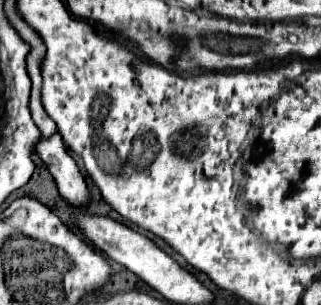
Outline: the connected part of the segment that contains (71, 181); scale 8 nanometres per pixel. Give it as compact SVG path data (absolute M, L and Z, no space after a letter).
M58 132L52 134L50 138L42 136L36 142L36 154L48 166L48 170L54 176L56 186L66 202L70 202L72 206L82 206L88 202L90 194L86 188L86 182L84 182L74 158L70 158L70 154L64 146L64 140Z

